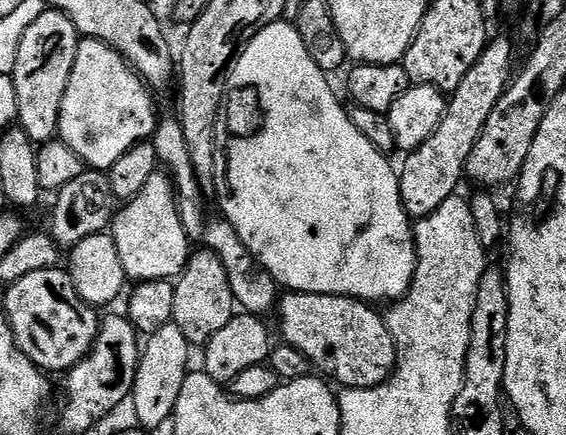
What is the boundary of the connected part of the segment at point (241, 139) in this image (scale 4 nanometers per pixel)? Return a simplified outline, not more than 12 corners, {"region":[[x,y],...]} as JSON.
{"region":[[290,20],[245,47],[217,202],[284,290],[394,303],[415,231]]}

